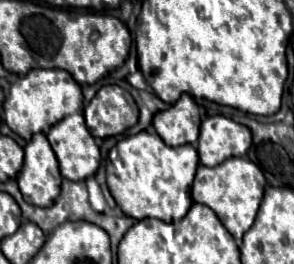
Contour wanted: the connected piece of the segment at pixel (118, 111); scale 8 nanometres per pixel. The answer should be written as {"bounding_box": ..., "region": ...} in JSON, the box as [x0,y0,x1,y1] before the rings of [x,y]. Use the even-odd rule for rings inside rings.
{"bounding_box":[84,86,138,138],"region":[[[102,86],[84,108],[84,118],[92,136],[110,138],[138,122],[138,108],[120,86]]]}

